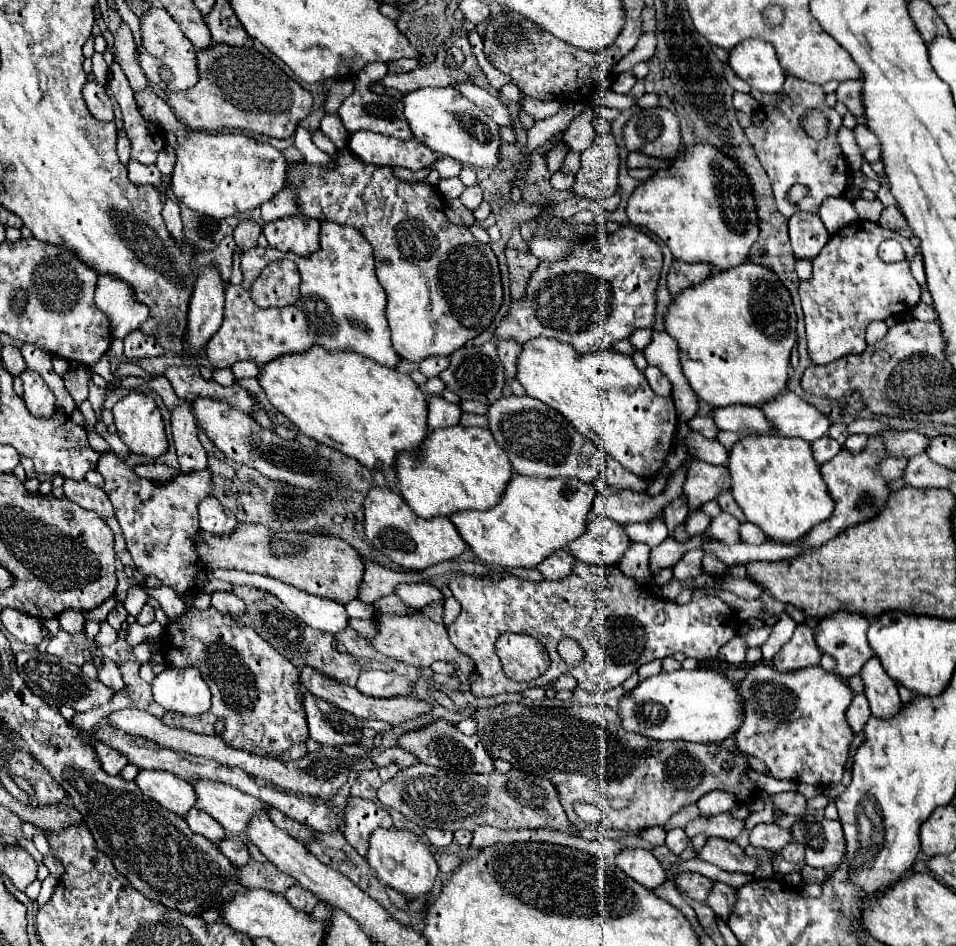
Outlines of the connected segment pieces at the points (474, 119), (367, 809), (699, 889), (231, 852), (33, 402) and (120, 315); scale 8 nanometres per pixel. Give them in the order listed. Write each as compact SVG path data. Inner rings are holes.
M426 87L408 93L404 97L404 115L414 137L438 155L448 155L472 167L492 169L498 165L502 145L500 127L454 87Z
M348 797L346 809L344 809L344 819L346 819L344 837L360 855L366 855L368 839L374 833L374 829L394 827L388 811L384 811L382 807L378 807L372 801L356 799L356 797Z
M682 873L678 879L676 879L676 885L682 893L686 893L688 897L704 903L710 889L714 887L714 879L710 877L704 877L700 873Z
M228 837L228 839L220 841L218 847L234 865L248 865L250 863L250 851L244 845L244 841L240 841L236 837Z
M26 369L22 375L24 381L24 403L28 407L28 411L34 417L52 417L54 415L54 393L48 389L48 385L44 383L44 379L36 373Z
M112 275L98 277L96 305L110 317L112 335L118 339L140 329L140 325L148 319L148 307L136 301L132 287Z

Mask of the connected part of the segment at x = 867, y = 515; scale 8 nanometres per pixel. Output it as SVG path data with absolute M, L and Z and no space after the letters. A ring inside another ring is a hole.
M870 435L864 451L850 453L848 449L840 449L840 453L836 457L822 463L820 471L822 471L822 477L828 485L828 491L830 491L830 495L836 503L836 509L830 515L830 519L822 521L818 527L814 527L814 531L810 535L806 535L802 541L798 541L794 545L820 547L826 541L834 539L844 529L848 529L852 525L858 525L858 523L866 523L866 521L878 517L878 513L886 507L886 501L892 495L892 491L888 487L888 481L884 481L878 473L878 465L886 457L888 457L888 451L886 451L886 445L884 445L882 437L880 435Z

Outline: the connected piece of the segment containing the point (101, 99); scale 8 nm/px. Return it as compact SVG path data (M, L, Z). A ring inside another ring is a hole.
M88 79L82 87L82 97L88 105L88 111L100 119L100 121L112 121L114 119L114 113L112 113L112 101L110 97L106 95L106 89L104 85L100 85L98 81L94 79Z

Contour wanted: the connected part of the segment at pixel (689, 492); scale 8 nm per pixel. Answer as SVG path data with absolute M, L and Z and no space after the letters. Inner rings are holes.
M688 461L688 477L684 481L684 495L688 499L688 509L700 509L706 501L716 499L726 489L730 491L730 471L726 465L710 465L704 461ZM728 471L728 485L726 485Z

